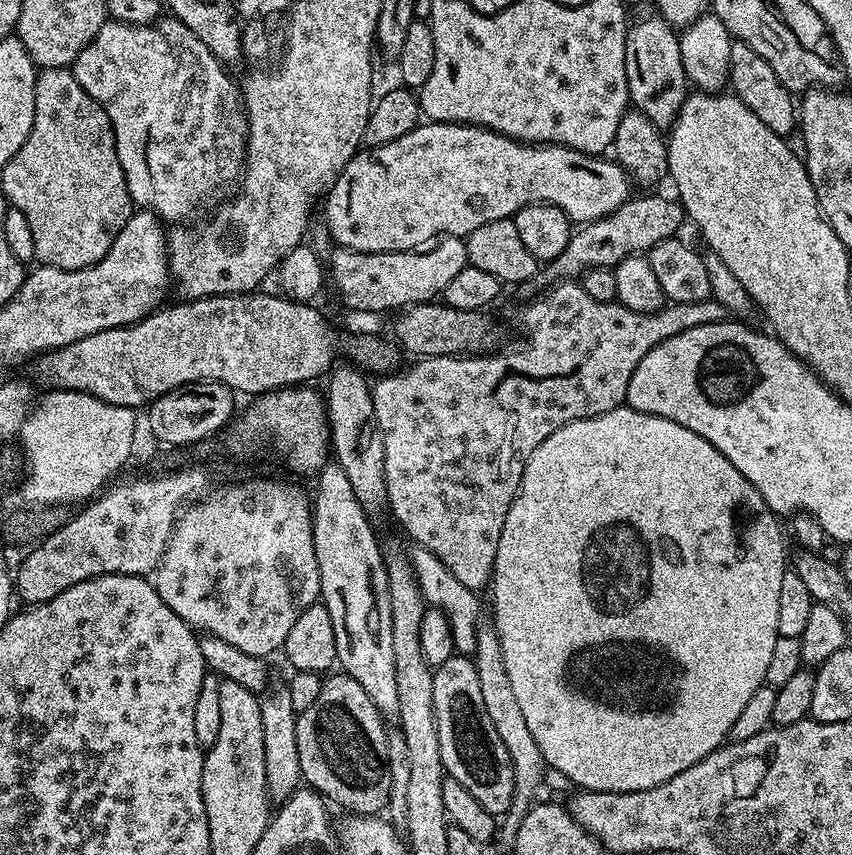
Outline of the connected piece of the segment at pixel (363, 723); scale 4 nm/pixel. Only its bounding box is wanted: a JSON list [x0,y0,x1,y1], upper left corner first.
[296,676,390,816]

